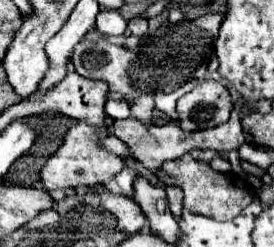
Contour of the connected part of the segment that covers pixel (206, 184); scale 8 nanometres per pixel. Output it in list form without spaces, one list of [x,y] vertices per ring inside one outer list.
[[[186,153],[182,159],[166,161],[156,171],[156,175],[164,185],[176,185],[184,191],[184,207],[186,209],[190,209],[194,213],[200,213],[200,215],[206,215],[206,217],[216,219],[216,221],[234,219],[250,203],[250,201],[244,201],[244,187],[238,185],[236,175],[218,173],[210,165],[200,161],[198,157],[192,157],[190,153]]]

